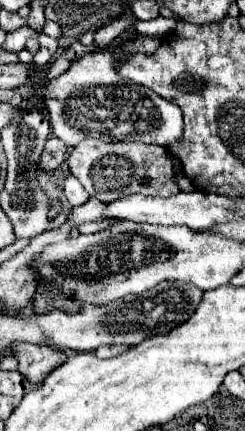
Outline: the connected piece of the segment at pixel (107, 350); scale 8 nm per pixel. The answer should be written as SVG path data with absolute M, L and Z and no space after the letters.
M103 345L103 347L99 347L97 351L95 351L95 355L99 357L99 359L111 359L111 357L117 357L117 355L121 355L121 353L125 353L129 347L119 347L119 345Z

